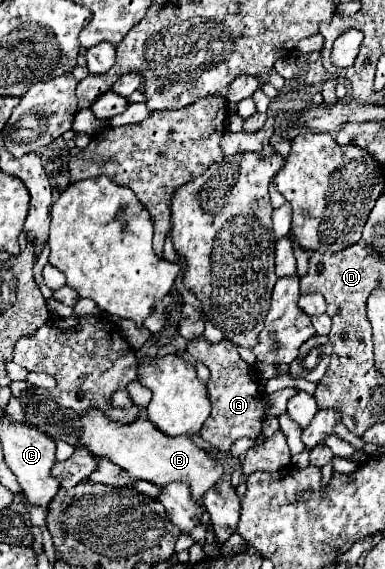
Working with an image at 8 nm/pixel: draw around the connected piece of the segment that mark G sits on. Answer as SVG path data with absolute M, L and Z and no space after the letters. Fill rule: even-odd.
M198 337L188 343L186 351L198 363L204 363L212 373L212 379L208 383L212 413L200 429L200 437L204 441L208 441L212 447L216 447L220 451L228 451L236 439L240 439L240 437L254 439L256 435L260 435L260 431L262 431L262 419L260 419L262 409L260 407L262 405L260 405L260 393L258 393L258 379L254 375L254 369L250 365L246 365L240 359L240 355L236 353L236 345L226 339L214 345L214 343Z

